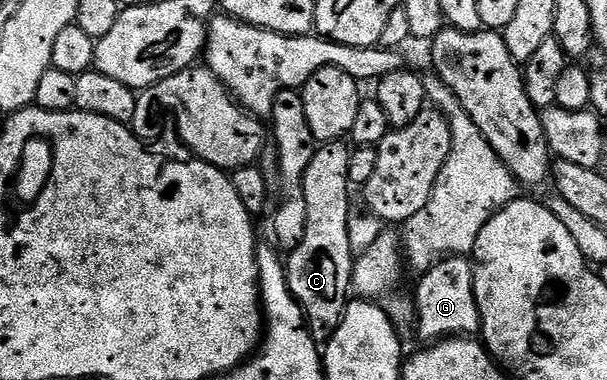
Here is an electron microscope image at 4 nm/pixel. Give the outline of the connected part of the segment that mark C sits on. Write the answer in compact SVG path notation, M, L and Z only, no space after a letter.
M333 141L317 146L314 153L314 159L310 162L309 168L306 169L304 175L304 195L306 199L306 221L308 222L305 229L305 236L302 237L301 244L294 248L286 259L286 270L288 273L288 290L291 291L292 296L300 303L300 308L304 311L304 318L308 320L308 328L311 329L313 337L317 344L327 344L328 340L332 338L334 332L340 327L341 321L344 320L344 310L348 308L350 296L353 294L352 289L352 267L354 256L350 247L350 229L348 228L348 217L354 211L354 207L348 204L348 190L350 184L348 181L348 166L350 165L350 147L347 142Z

